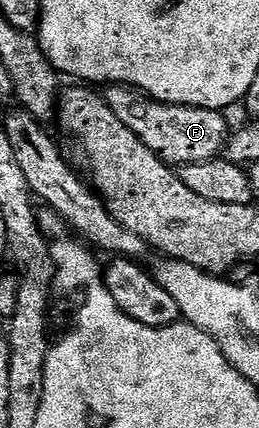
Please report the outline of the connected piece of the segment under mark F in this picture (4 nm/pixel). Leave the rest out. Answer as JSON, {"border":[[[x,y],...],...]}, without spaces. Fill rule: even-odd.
{"border":[[[126,84],[109,86],[105,90],[104,98],[116,117],[119,117],[148,149],[152,149],[165,163],[171,165],[219,158],[223,154],[226,140],[232,134],[232,127],[226,124],[222,111],[159,103],[158,100],[151,100],[145,92]]]}

